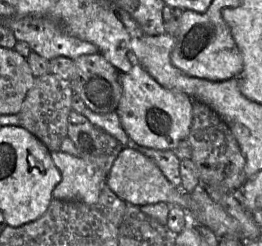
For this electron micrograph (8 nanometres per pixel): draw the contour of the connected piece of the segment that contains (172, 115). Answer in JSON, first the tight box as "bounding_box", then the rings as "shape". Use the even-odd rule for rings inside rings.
{"bounding_box":[116,64,192,150],"shape":[[[138,64],[128,73],[120,72],[120,83],[122,96],[116,113],[130,140],[156,150],[173,150],[181,141],[186,140],[192,124],[191,97],[161,86]]]}

